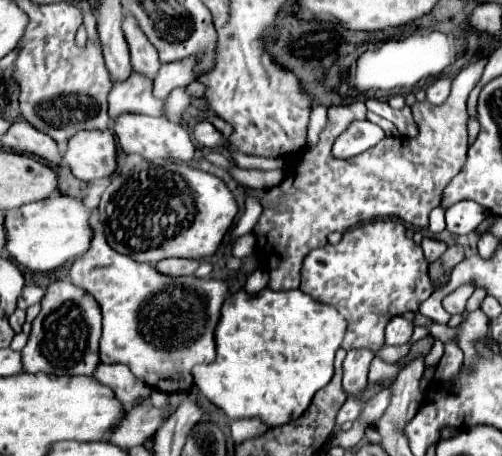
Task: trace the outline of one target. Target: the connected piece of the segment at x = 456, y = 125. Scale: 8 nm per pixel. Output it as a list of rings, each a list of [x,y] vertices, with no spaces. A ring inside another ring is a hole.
[[[484,61],[472,63],[464,67],[452,81],[452,93],[442,105],[432,105],[428,101],[416,103],[412,107],[414,119],[418,123],[420,133],[414,139],[384,139],[380,145],[352,157],[352,159],[332,159],[330,149],[334,145],[337,137],[341,135],[354,121],[366,119],[367,107],[364,101],[354,101],[348,105],[338,105],[328,109],[328,125],[320,133],[320,141],[316,147],[308,147],[302,153],[300,165],[290,169],[288,177],[274,189],[254,189],[250,191],[256,195],[264,207],[264,213],[260,221],[254,227],[254,235],[264,233],[264,243],[260,245],[262,251],[266,253],[266,269],[270,273],[270,283],[268,287],[274,291],[290,291],[300,287],[300,267],[308,251],[316,247],[326,245],[326,237],[332,231],[344,233],[346,229],[358,225],[360,221],[370,221],[370,219],[384,219],[384,217],[398,217],[406,223],[412,223],[416,227],[428,227],[428,213],[432,211],[432,199],[434,207],[442,203],[442,191],[456,175],[464,161],[466,161],[466,151],[468,151],[468,131],[466,131],[466,121],[468,121],[468,111],[466,111],[466,101],[474,85],[478,83],[482,69],[486,65]]]

